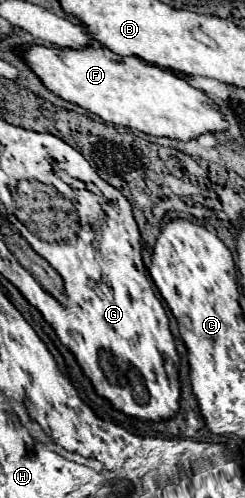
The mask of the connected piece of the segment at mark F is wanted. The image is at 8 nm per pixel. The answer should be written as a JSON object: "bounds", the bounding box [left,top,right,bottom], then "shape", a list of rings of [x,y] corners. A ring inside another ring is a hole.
{"bounds":[23,45,229,141],"shape":[[[31,45],[23,57],[55,95],[81,105],[107,123],[181,141],[197,139],[201,133],[221,133],[229,129],[221,109],[201,89],[189,85],[173,71],[153,67],[143,59],[121,57],[99,45],[81,51]]]}

